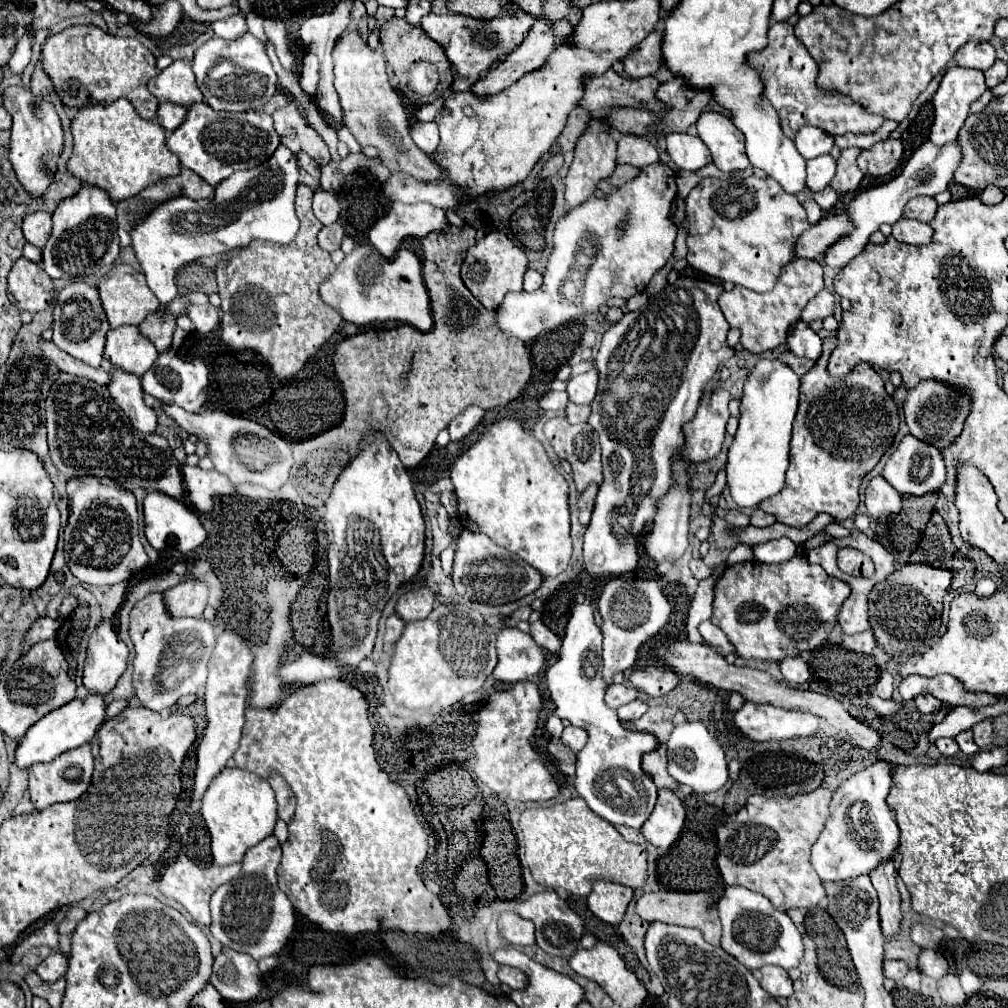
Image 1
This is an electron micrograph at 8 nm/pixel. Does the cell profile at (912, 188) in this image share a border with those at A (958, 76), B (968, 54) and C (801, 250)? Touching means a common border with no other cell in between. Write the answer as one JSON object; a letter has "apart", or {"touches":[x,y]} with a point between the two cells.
{"A":{"touches":[942,144]},"B":"apart","C":{"touches":[842,236]}}

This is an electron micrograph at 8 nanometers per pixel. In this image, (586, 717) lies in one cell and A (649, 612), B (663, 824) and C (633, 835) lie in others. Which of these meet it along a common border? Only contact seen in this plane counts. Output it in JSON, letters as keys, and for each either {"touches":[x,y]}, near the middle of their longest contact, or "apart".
{"A":{"touches":[601,657]},"B":{"touches":[652,810]},"C":{"touches":[627,825]}}

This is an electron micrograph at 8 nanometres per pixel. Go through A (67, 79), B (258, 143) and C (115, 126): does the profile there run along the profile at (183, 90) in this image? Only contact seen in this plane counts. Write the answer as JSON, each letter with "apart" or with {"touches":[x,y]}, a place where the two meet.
{"A":{"touches":[148,89]},"B":{"touches":[194,102]},"C":"apart"}

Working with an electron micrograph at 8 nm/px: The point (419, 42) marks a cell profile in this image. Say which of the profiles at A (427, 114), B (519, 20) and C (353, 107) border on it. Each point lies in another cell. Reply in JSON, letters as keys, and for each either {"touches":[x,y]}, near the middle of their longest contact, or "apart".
{"A":{"touches":[429,102]},"B":{"touches":[440,47]},"C":{"touches":[385,59]}}

